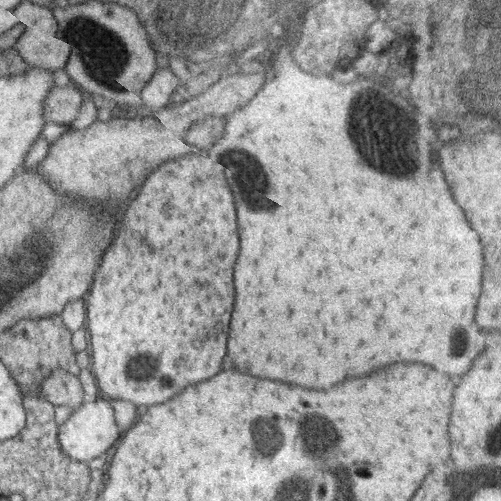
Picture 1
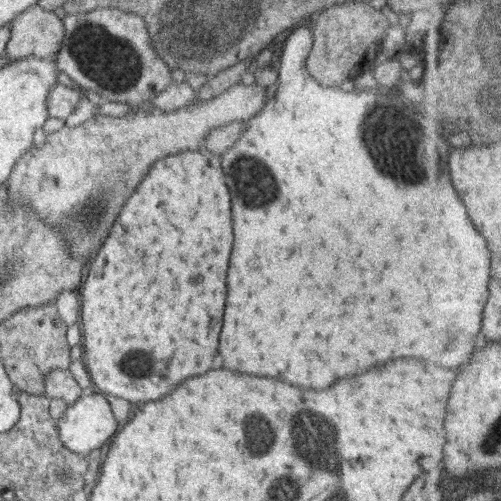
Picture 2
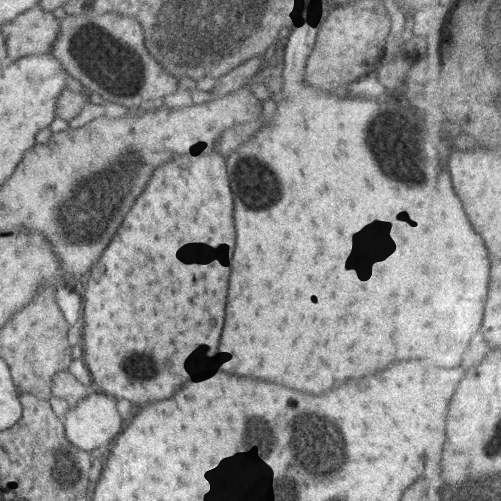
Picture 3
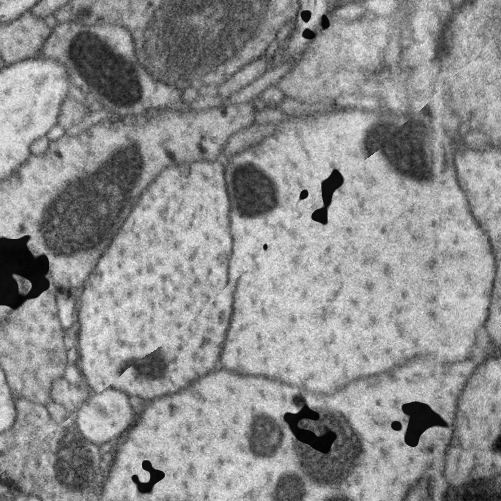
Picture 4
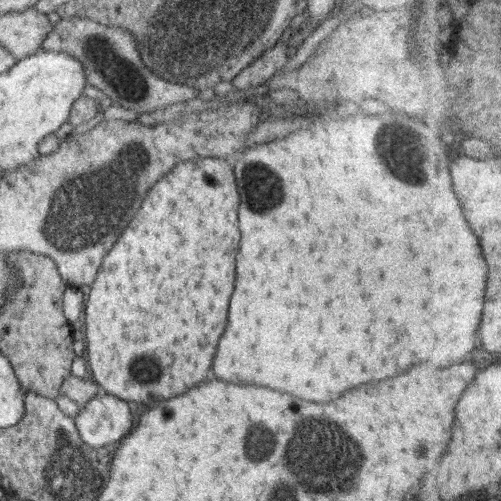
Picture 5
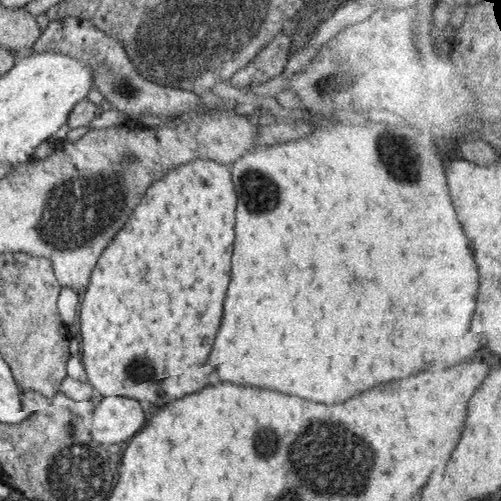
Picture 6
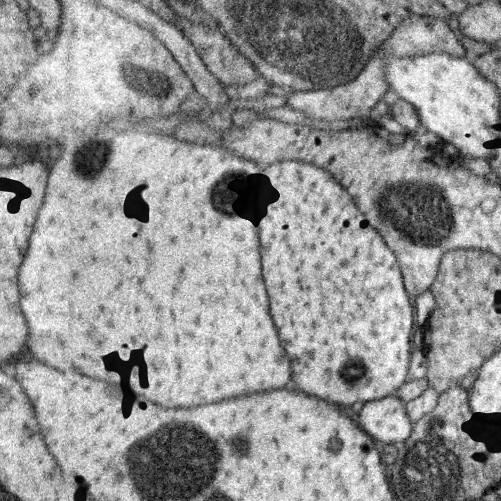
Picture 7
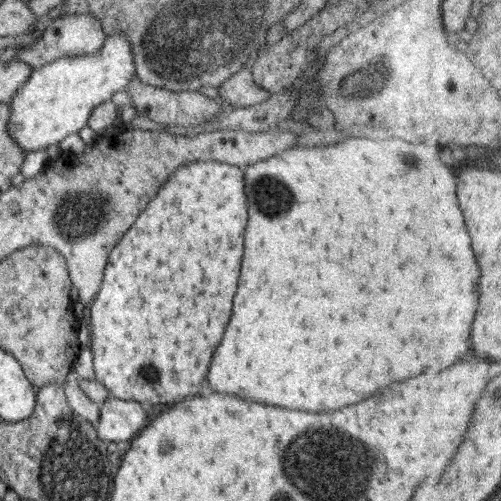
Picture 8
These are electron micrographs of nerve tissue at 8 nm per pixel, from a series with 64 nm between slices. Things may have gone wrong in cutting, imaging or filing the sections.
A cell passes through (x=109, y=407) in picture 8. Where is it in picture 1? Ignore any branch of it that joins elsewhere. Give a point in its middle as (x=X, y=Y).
(x=92, y=430)

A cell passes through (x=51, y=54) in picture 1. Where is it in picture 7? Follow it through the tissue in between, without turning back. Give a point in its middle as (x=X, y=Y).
(x=487, y=22)

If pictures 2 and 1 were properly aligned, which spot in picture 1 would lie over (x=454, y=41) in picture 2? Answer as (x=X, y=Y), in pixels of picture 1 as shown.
(x=446, y=36)

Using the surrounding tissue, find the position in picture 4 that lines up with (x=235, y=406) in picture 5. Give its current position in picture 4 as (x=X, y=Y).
(x=241, y=401)

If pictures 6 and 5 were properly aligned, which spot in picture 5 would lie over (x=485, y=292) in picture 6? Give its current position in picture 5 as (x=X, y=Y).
(x=491, y=291)

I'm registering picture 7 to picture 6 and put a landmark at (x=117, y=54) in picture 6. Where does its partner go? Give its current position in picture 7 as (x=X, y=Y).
(x=377, y=53)

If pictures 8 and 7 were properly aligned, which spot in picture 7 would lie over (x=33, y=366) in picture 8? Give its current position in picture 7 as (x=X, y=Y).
(x=467, y=366)

